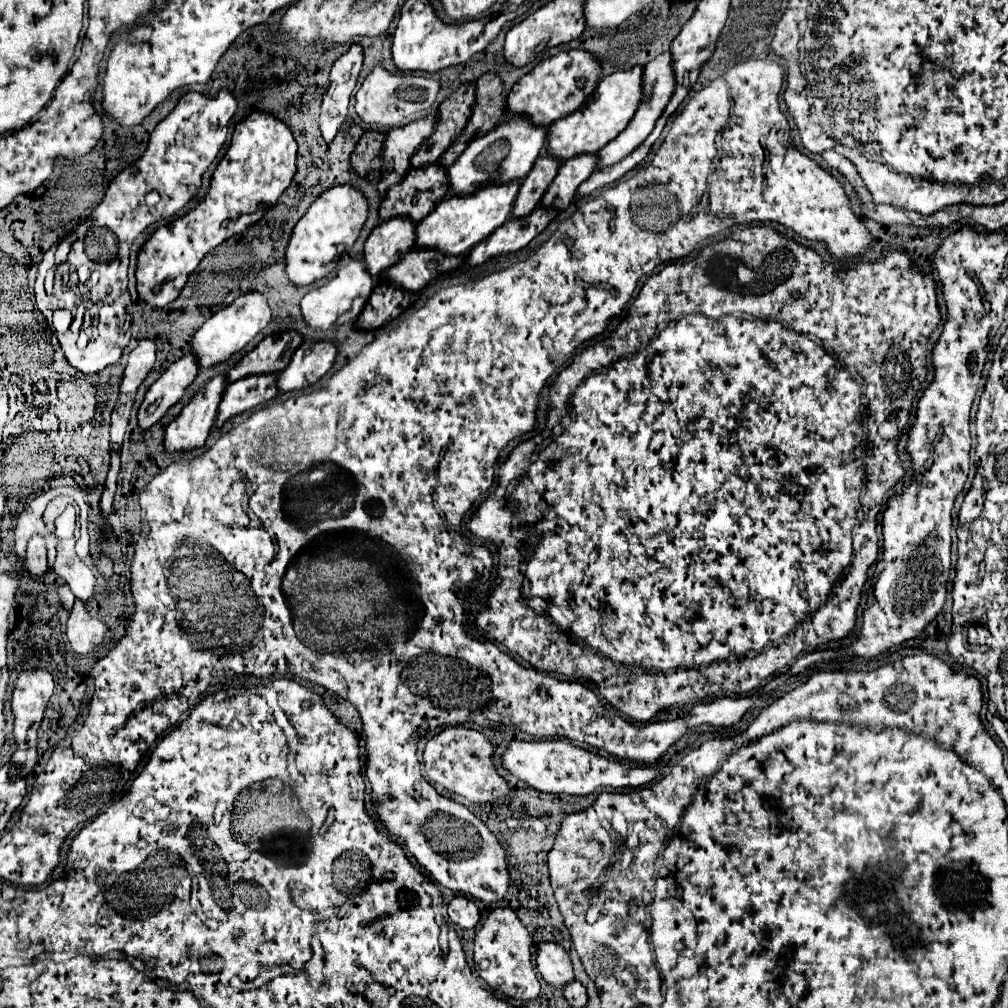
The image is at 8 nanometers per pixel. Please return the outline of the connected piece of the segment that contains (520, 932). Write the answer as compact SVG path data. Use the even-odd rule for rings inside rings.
M499 906L489 912L481 930L475 936L475 970L489 988L503 992L509 998L533 1000L539 996L539 980L531 962L533 938L517 914L509 906Z

